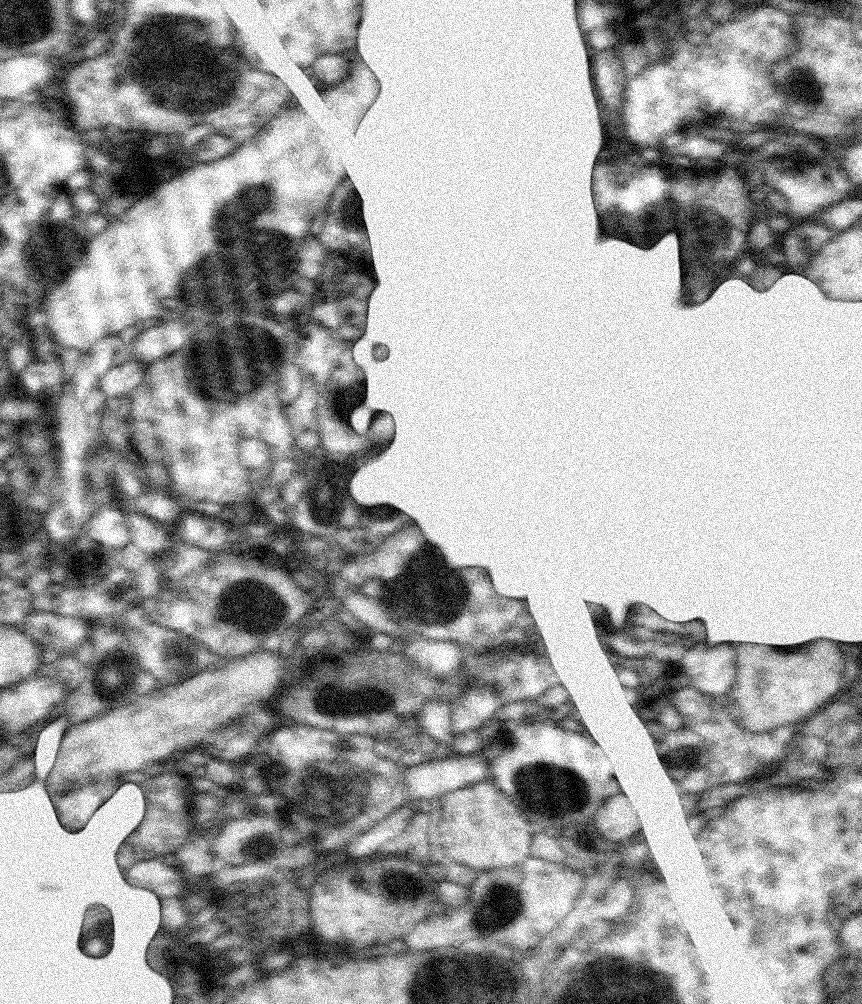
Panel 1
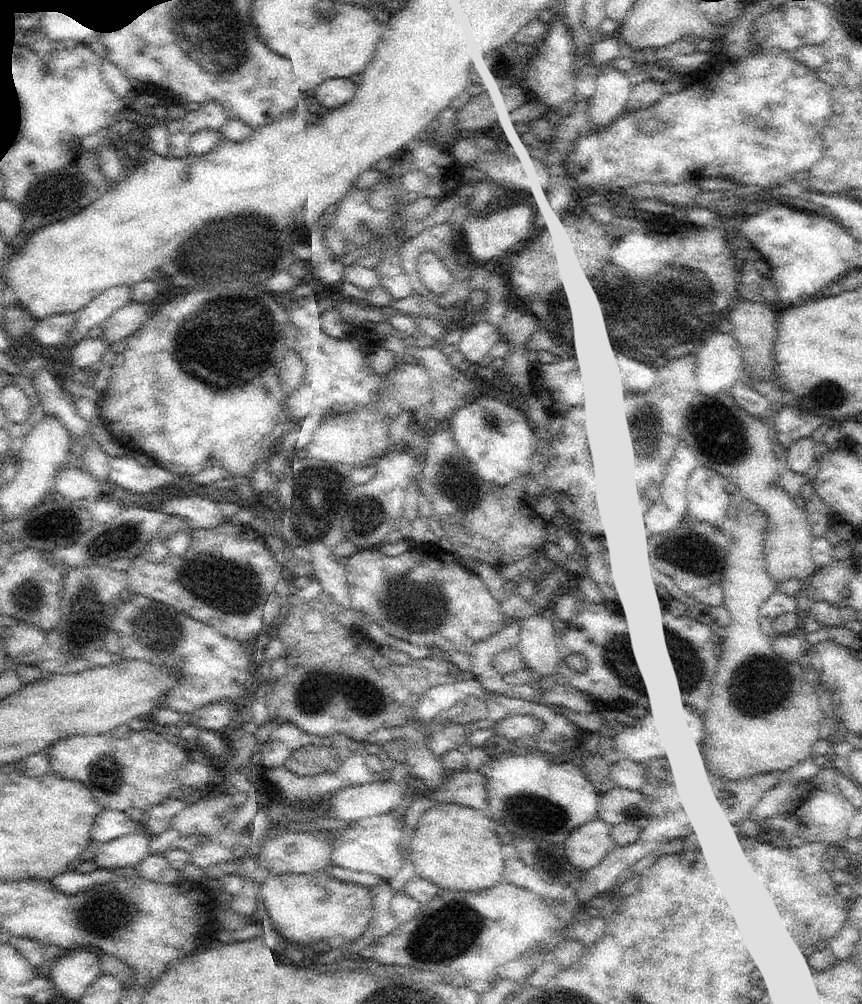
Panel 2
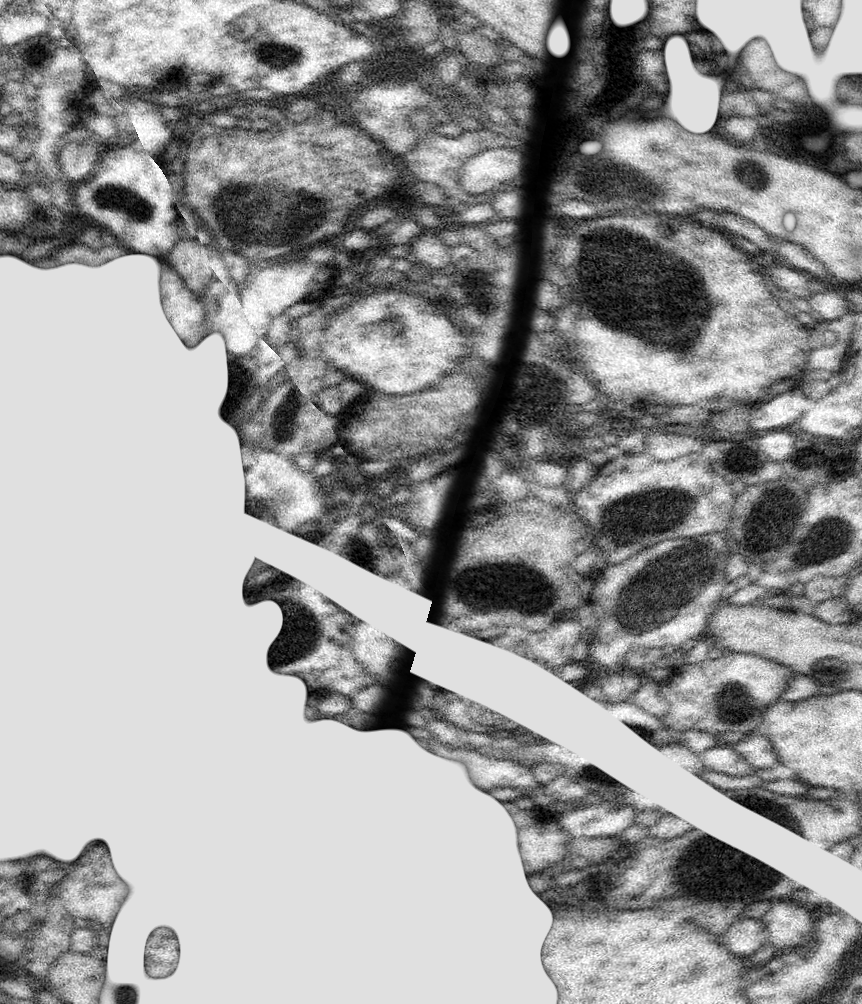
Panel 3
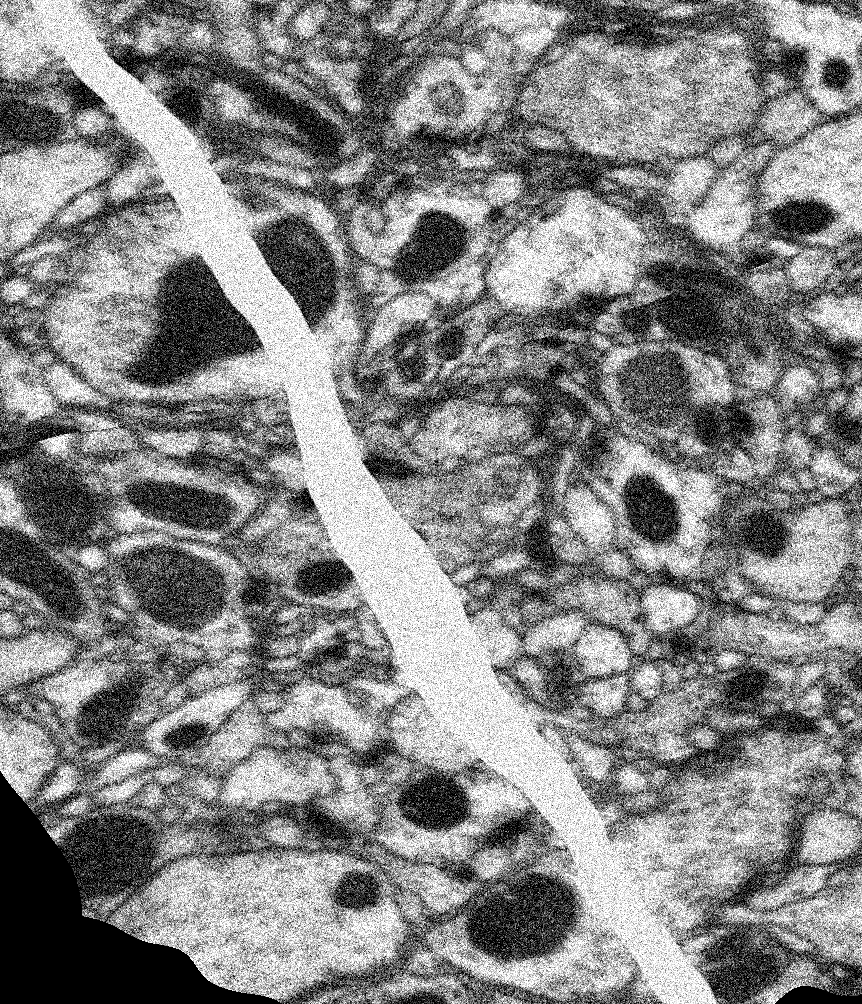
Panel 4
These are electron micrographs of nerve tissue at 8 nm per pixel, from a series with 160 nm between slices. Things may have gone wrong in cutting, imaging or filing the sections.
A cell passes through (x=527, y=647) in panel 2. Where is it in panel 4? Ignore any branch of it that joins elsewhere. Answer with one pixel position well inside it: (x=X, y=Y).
(x=584, y=515)

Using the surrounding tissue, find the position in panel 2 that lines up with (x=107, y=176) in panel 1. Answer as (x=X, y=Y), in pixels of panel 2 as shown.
(x=130, y=135)

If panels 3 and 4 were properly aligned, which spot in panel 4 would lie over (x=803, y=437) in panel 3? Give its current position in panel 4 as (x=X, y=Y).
(x=62, y=417)

